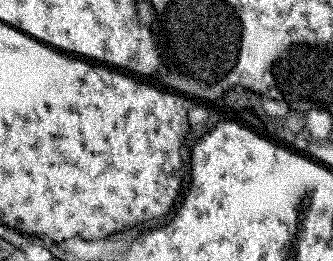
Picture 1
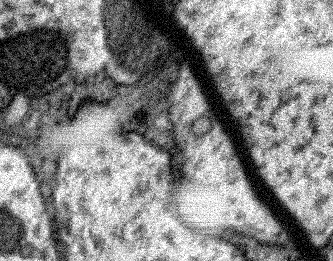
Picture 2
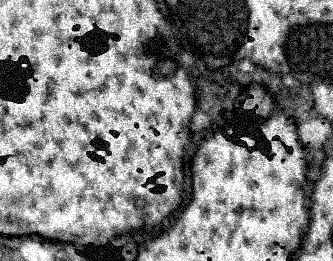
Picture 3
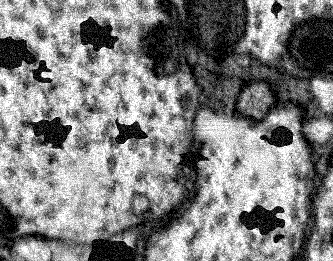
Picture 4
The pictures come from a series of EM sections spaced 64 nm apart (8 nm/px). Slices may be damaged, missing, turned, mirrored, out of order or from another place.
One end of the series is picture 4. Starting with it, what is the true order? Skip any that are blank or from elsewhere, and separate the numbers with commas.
4, 3, 1, 2

